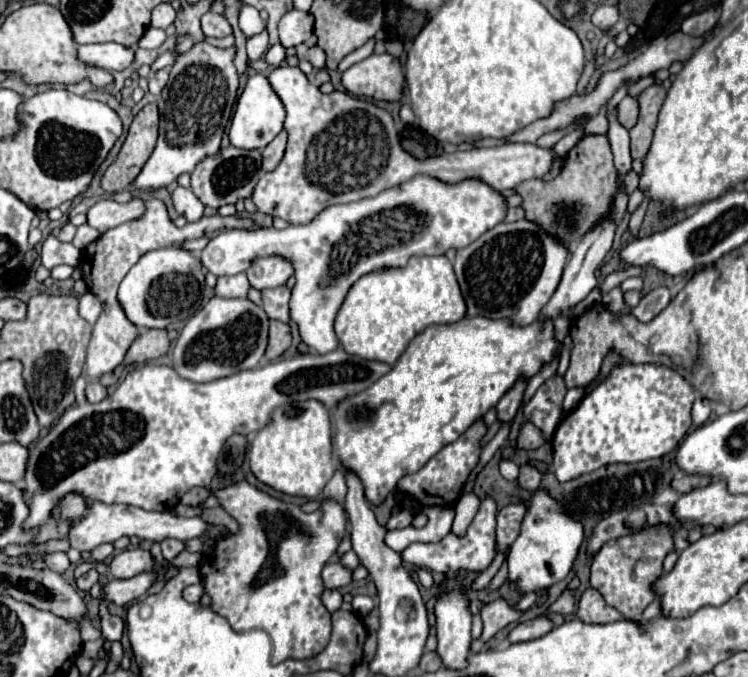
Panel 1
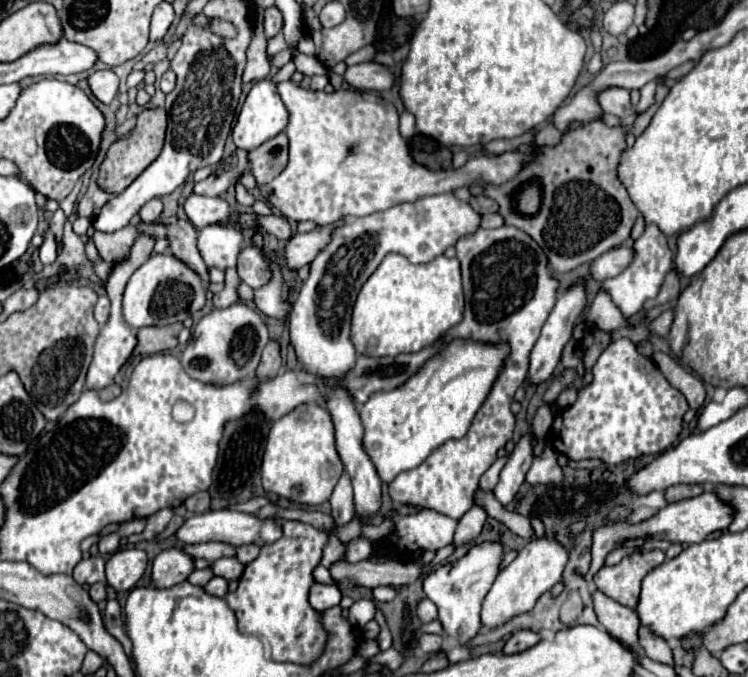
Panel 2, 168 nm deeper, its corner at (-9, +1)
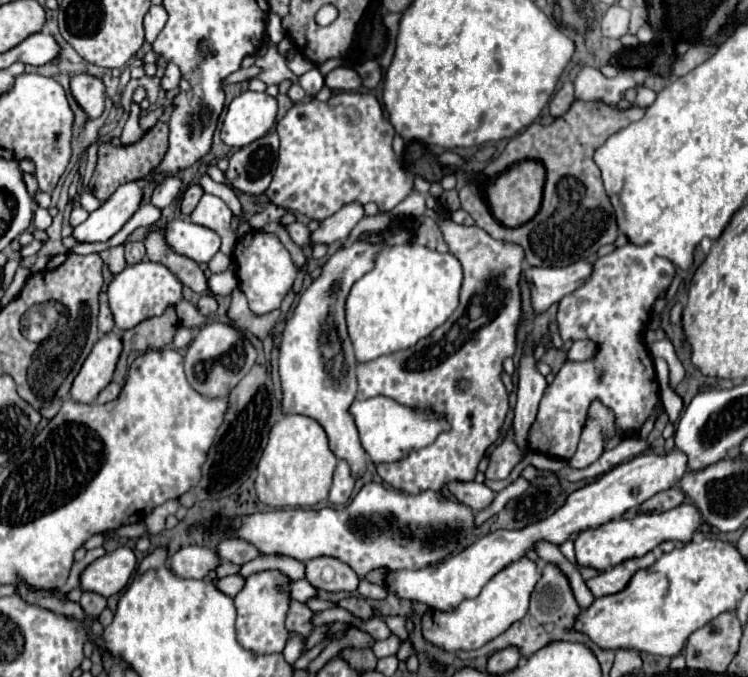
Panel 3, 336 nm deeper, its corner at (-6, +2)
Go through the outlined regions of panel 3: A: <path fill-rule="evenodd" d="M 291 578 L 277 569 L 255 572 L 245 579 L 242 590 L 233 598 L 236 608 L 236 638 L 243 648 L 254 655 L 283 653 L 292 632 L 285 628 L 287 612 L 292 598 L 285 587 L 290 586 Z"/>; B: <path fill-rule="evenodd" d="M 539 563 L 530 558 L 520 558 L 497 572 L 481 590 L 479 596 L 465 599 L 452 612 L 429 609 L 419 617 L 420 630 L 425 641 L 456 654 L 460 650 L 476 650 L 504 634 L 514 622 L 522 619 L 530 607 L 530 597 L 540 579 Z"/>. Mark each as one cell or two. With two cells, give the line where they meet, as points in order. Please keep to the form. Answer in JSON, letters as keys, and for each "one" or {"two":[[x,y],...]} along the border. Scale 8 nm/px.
{"A":"one","B":"one"}

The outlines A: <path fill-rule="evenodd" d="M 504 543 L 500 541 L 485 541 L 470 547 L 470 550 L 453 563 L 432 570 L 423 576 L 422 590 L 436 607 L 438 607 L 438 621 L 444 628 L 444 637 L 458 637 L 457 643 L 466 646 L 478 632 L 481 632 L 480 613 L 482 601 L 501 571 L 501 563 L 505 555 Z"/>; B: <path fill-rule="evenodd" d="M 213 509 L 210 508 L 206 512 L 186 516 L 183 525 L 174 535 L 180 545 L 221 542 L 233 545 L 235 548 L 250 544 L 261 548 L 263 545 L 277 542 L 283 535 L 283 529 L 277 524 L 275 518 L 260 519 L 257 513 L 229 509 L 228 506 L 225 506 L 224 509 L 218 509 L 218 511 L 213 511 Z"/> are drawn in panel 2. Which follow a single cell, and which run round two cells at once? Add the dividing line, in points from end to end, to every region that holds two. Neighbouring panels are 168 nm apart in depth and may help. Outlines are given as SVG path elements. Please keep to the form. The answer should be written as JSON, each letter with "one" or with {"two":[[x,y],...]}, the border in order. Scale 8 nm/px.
{"A":"one","B":"one"}

